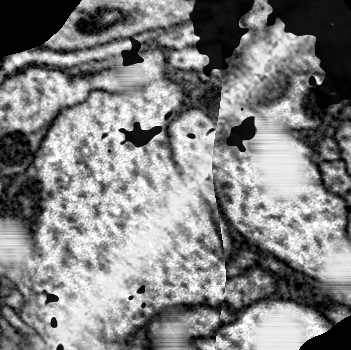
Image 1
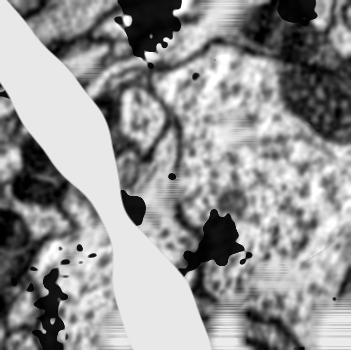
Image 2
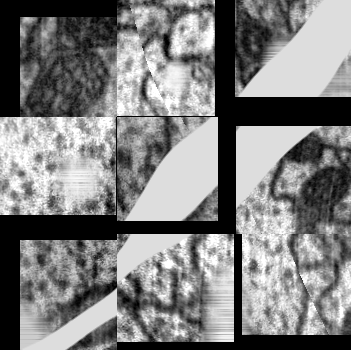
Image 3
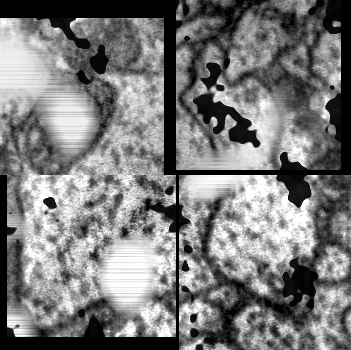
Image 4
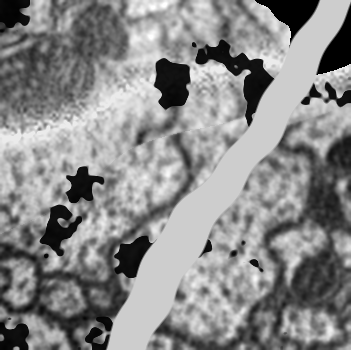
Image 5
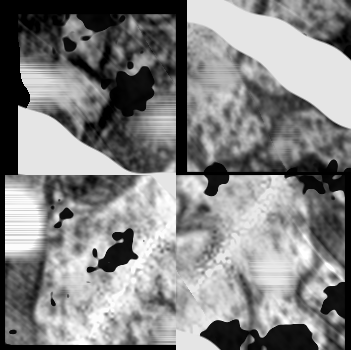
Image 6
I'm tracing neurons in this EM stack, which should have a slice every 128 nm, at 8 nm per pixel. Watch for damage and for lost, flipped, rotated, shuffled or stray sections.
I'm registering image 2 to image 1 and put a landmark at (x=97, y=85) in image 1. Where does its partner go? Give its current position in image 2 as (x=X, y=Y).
(x=205, y=28)

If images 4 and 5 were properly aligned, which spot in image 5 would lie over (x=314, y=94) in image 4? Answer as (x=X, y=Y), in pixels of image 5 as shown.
(x=341, y=221)

